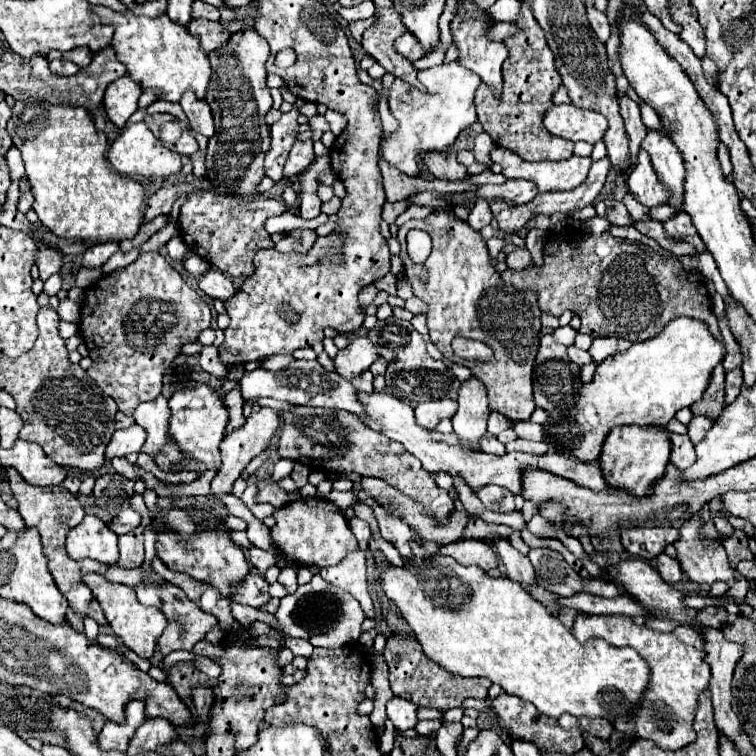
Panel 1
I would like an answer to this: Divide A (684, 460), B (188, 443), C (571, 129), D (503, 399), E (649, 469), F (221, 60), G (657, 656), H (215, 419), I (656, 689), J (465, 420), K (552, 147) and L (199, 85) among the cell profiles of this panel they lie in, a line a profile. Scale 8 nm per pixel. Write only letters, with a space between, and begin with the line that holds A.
A
B H
C
D
E
F
G I
J
K
L

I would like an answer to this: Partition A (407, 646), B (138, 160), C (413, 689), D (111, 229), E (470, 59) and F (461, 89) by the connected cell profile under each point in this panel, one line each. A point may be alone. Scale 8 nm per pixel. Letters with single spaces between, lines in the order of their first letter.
A C
B
D
E
F

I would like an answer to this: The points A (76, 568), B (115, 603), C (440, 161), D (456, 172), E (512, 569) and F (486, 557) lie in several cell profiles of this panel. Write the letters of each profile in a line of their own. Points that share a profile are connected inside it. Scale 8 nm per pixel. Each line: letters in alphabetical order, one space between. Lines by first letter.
A
B
C D
E
F

